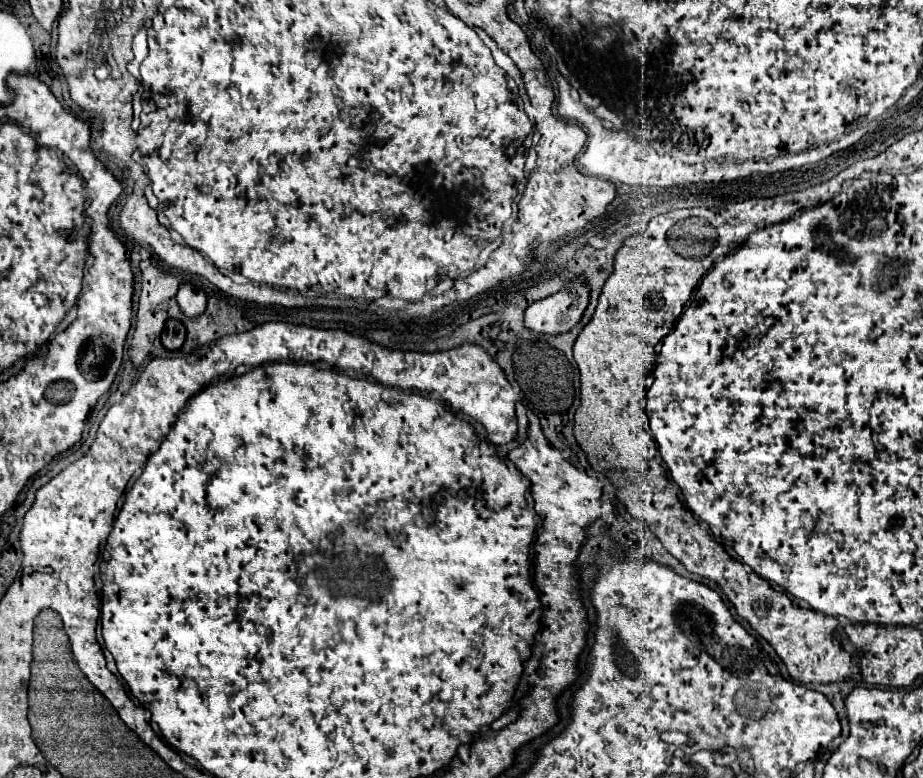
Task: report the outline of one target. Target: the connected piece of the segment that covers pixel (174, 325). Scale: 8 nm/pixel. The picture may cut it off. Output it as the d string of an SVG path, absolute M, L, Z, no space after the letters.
M169 318L165 322L165 328L163 328L163 336L161 336L161 342L165 348L169 350L179 350L185 342L185 326L175 320L175 318Z

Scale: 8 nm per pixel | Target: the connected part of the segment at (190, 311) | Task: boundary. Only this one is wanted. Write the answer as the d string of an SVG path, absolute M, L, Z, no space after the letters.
M181 284L179 286L179 292L177 292L177 302L179 302L181 310L187 316L199 316L199 314L205 312L207 298L205 298L205 292L203 290L193 288L191 284Z

